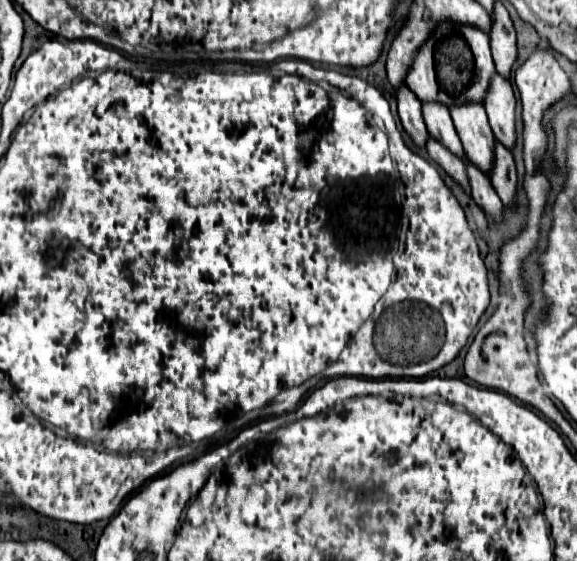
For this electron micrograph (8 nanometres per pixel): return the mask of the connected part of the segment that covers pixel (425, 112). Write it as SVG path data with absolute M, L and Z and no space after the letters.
M422 102L422 116L426 122L426 128L430 132L430 136L434 136L438 142L446 144L446 148L450 148L450 152L454 152L458 156L458 152L462 152L462 142L454 130L452 118L448 108L442 106L442 102Z

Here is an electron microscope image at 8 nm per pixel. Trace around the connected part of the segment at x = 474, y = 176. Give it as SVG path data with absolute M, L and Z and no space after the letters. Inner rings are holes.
M466 154L460 156L462 162L466 164L466 174L468 174L468 184L470 184L470 190L472 190L472 196L474 200L478 202L478 206L482 206L486 210L486 214L492 218L492 220L498 220L500 218L500 210L502 210L502 200L498 198L498 194L494 192L492 184L490 184L490 178L476 166L472 164Z

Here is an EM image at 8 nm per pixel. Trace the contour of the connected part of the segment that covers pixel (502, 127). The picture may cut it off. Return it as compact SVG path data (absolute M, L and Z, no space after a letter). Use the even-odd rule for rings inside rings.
M494 72L490 76L484 106L486 106L486 114L488 114L494 136L512 150L514 140L516 140L516 132L514 132L516 100L514 100L510 82L504 76L500 76L498 72Z

